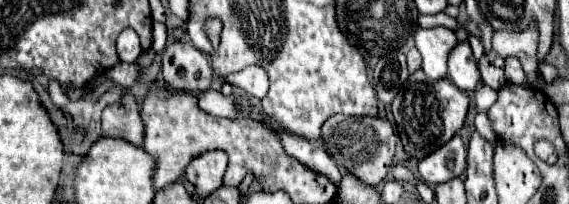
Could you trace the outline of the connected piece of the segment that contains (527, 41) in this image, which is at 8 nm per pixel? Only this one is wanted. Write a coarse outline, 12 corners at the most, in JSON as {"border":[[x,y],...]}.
{"border":[[494,31],[492,49],[518,57],[532,85],[538,31]]}

